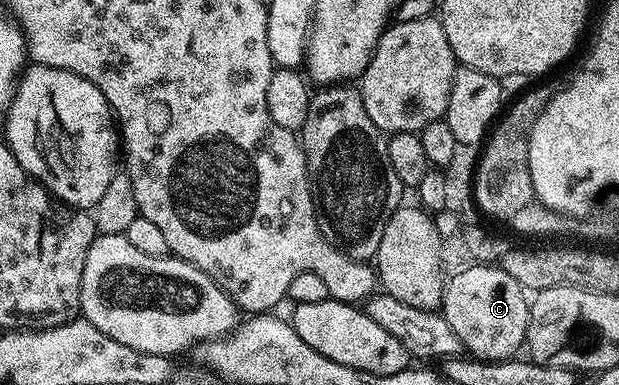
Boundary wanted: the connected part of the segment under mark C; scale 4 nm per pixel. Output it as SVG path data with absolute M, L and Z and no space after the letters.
M469 265L466 271L448 276L439 311L472 358L504 361L522 350L529 324L529 304L525 288L500 265Z

